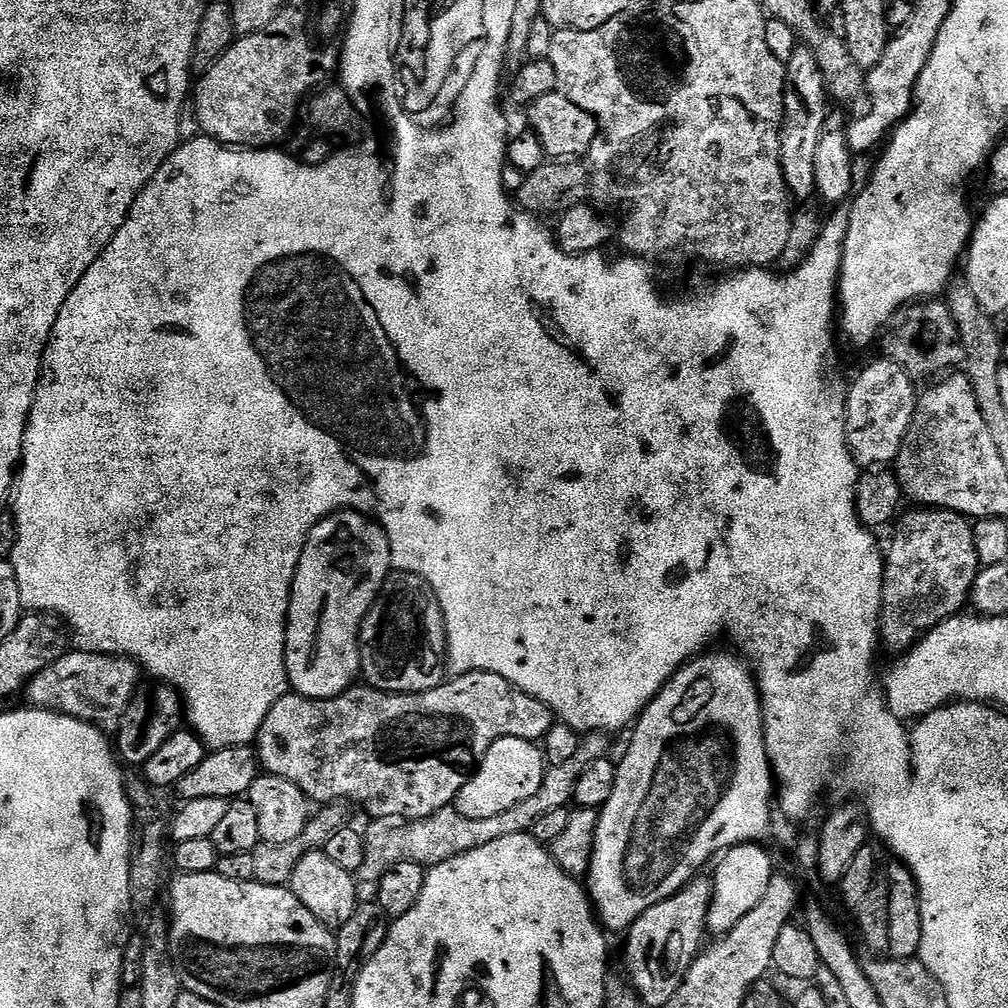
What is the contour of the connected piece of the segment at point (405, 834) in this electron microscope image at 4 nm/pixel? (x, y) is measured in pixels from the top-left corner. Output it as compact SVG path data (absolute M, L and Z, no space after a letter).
M586 732L578 742L578 751L566 762L558 766L548 764L544 769L542 784L530 798L518 802L518 806L510 806L510 810L502 810L502 814L494 814L494 818L466 818L449 806L417 820L402 820L398 816L381 816L371 821L368 829L363 829L364 857L358 869L361 881L378 882L390 866L398 862L414 862L431 866L441 864L458 854L466 854L478 846L486 846L486 842L498 842L498 838L507 838L510 834L531 833L534 821L549 810L568 808L573 803L572 795L578 784L578 778L590 766L590 762L605 759L608 753L609 737L603 732Z

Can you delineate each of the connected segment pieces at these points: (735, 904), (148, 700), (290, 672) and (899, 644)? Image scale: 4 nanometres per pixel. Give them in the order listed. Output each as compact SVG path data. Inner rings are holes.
M756 842L729 848L719 857L718 863L720 865L716 868L716 876L711 877L712 901L706 925L707 931L716 938L738 926L738 922L742 922L742 918L746 918L746 914L750 914L750 910L762 902L762 894L766 894L766 886L770 886L774 875L767 850Z
M163 682L141 683L114 728L114 748L119 759L128 766L142 766L181 727L185 712L184 701L175 688Z
M341 510L319 520L310 530L292 579L284 661L291 691L311 700L329 700L353 687L360 671L360 627L390 575L388 535L363 512Z
M917 507L916 512L905 511L895 525L896 533L892 536L892 545L886 548L884 562L884 585L880 603L880 639L883 647L895 654L903 654L920 639L924 633L938 626L943 620L957 615L963 604L969 603L976 573L982 565L978 550L974 550L973 521L946 508Z

